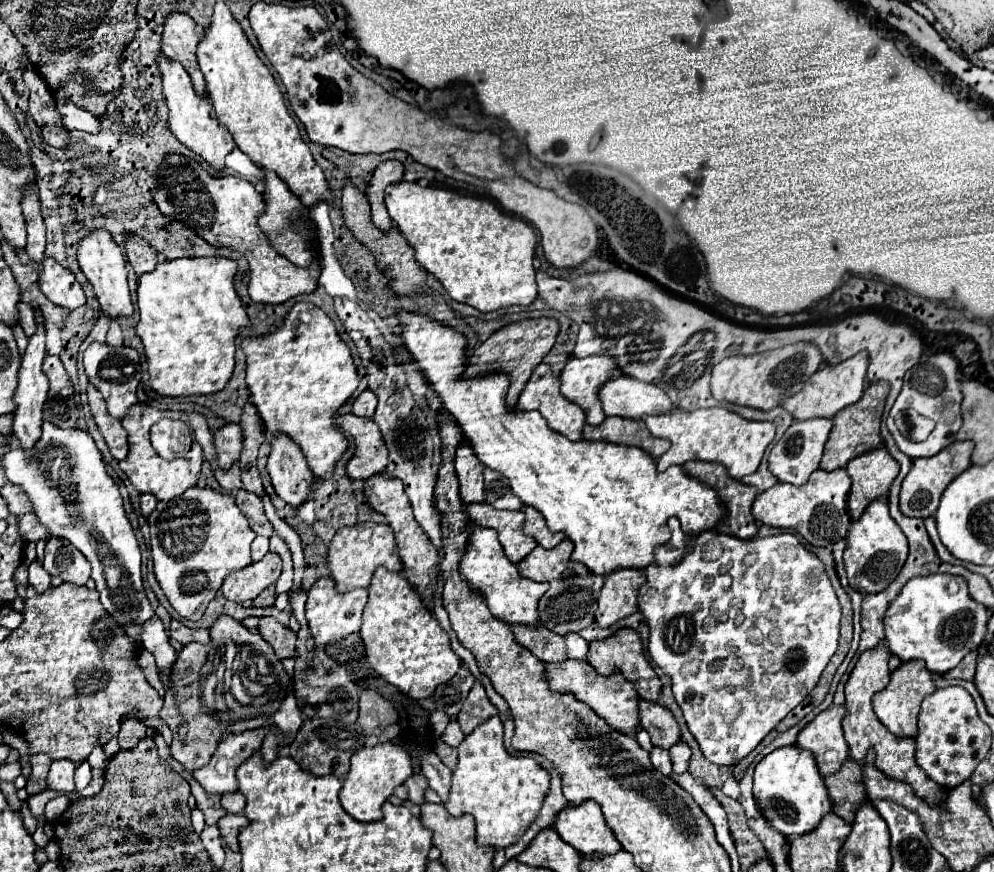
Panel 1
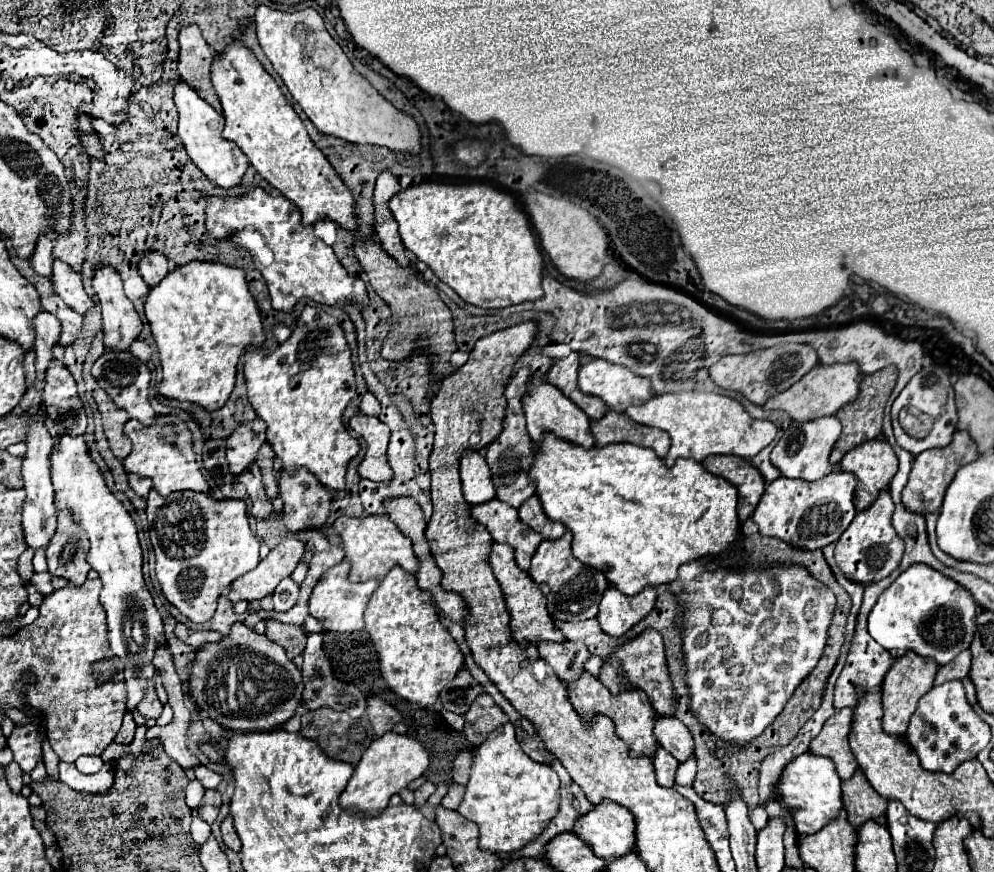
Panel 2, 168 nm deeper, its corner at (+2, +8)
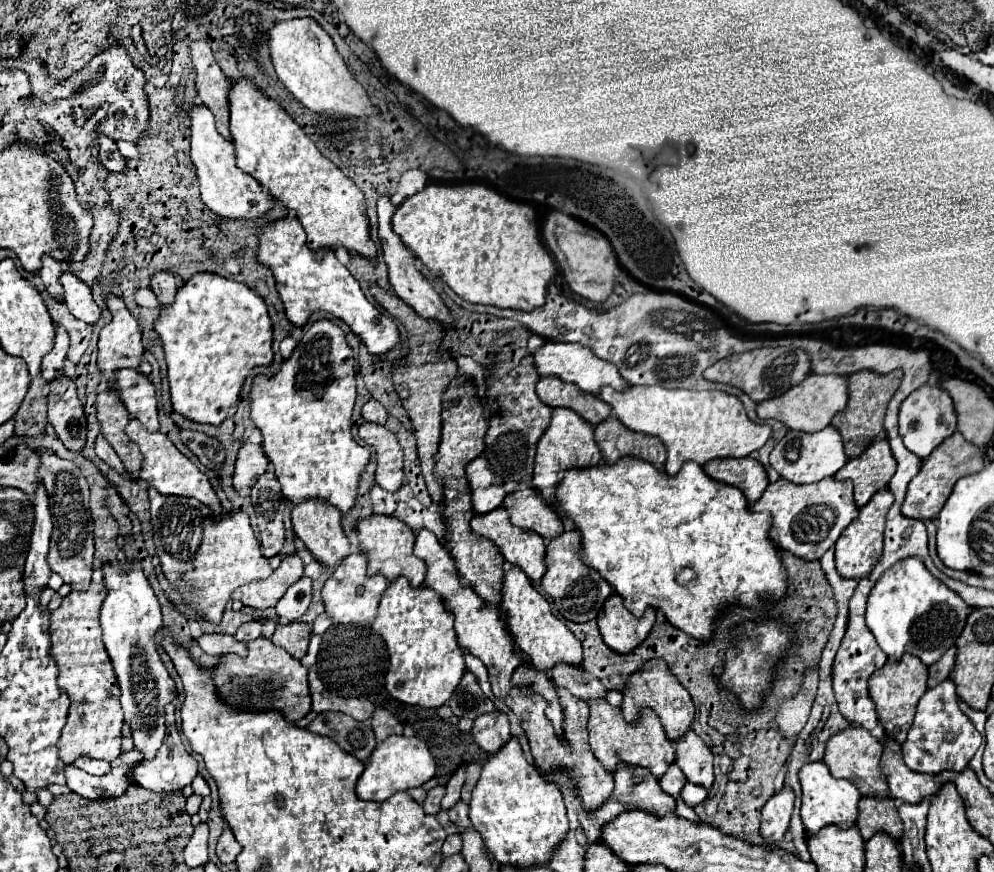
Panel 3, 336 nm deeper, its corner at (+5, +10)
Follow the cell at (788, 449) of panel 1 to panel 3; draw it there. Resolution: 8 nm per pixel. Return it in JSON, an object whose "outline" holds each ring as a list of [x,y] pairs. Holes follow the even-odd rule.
{"outline":[[[828,425],[826,429],[818,431],[818,433],[800,433],[800,431],[788,431],[780,441],[778,445],[774,447],[774,451],[770,453],[770,465],[778,471],[778,475],[782,479],[788,479],[796,485],[802,485],[802,483],[818,483],[822,481],[824,477],[832,477],[842,465],[846,465],[848,457],[844,453],[844,447],[842,447],[842,439],[840,439],[840,433]],[[792,449],[798,449],[800,451],[800,457],[798,461],[788,461],[786,459],[786,453],[792,451]]]}

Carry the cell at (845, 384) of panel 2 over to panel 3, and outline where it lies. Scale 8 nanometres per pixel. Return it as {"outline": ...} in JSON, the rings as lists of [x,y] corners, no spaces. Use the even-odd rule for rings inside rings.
{"outline":[[[810,373],[800,385],[788,389],[784,395],[760,401],[756,413],[758,413],[760,419],[776,419],[776,421],[784,423],[792,431],[816,433],[816,431],[820,431],[820,429],[830,425],[832,417],[846,407],[846,401],[848,401],[846,377]]]}

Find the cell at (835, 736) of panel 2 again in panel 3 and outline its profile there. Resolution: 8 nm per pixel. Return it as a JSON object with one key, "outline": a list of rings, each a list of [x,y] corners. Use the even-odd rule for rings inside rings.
{"outline":[[[854,725],[850,729],[830,737],[830,741],[826,743],[824,763],[828,765],[830,773],[836,779],[848,779],[850,783],[856,785],[856,789],[862,795],[884,799],[884,797],[890,797],[890,793],[888,793],[888,785],[884,781],[884,775],[880,773],[880,753],[882,753],[882,743],[876,737],[872,737],[868,729]]]}

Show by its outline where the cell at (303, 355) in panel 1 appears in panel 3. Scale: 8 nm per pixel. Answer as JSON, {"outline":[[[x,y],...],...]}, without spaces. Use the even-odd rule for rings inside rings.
{"outline":[[[320,319],[314,323],[292,357],[282,363],[282,369],[272,379],[258,375],[254,377],[252,393],[250,393],[250,419],[262,433],[262,447],[270,463],[274,465],[276,477],[282,485],[282,495],[298,505],[308,499],[322,499],[328,505],[340,509],[340,513],[348,513],[356,505],[358,483],[366,465],[370,461],[370,449],[360,447],[352,437],[352,409],[356,401],[356,379],[354,379],[354,355],[344,339],[344,331],[332,321]]]}

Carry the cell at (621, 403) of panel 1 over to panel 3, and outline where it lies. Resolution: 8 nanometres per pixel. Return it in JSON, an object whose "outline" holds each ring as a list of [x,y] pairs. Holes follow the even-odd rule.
{"outline":[[[544,341],[544,345],[532,355],[534,357],[534,365],[538,367],[538,373],[542,377],[548,377],[548,375],[554,375],[562,381],[568,381],[568,383],[574,383],[578,385],[584,393],[592,393],[592,395],[598,395],[602,387],[610,385],[612,389],[616,391],[624,391],[628,387],[626,381],[622,381],[622,377],[618,375],[618,369],[616,365],[608,363],[608,361],[602,361],[600,357],[596,357],[592,351],[588,351],[586,347],[578,345],[578,343],[556,343],[556,341]]]}

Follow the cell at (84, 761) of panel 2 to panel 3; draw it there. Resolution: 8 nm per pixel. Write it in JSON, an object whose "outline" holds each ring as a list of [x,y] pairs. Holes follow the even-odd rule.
{"outline":[[[80,757],[80,759],[74,761],[74,765],[80,767],[80,769],[84,769],[90,775],[104,775],[110,769],[110,763],[98,761],[98,759],[90,759],[90,757]]]}

